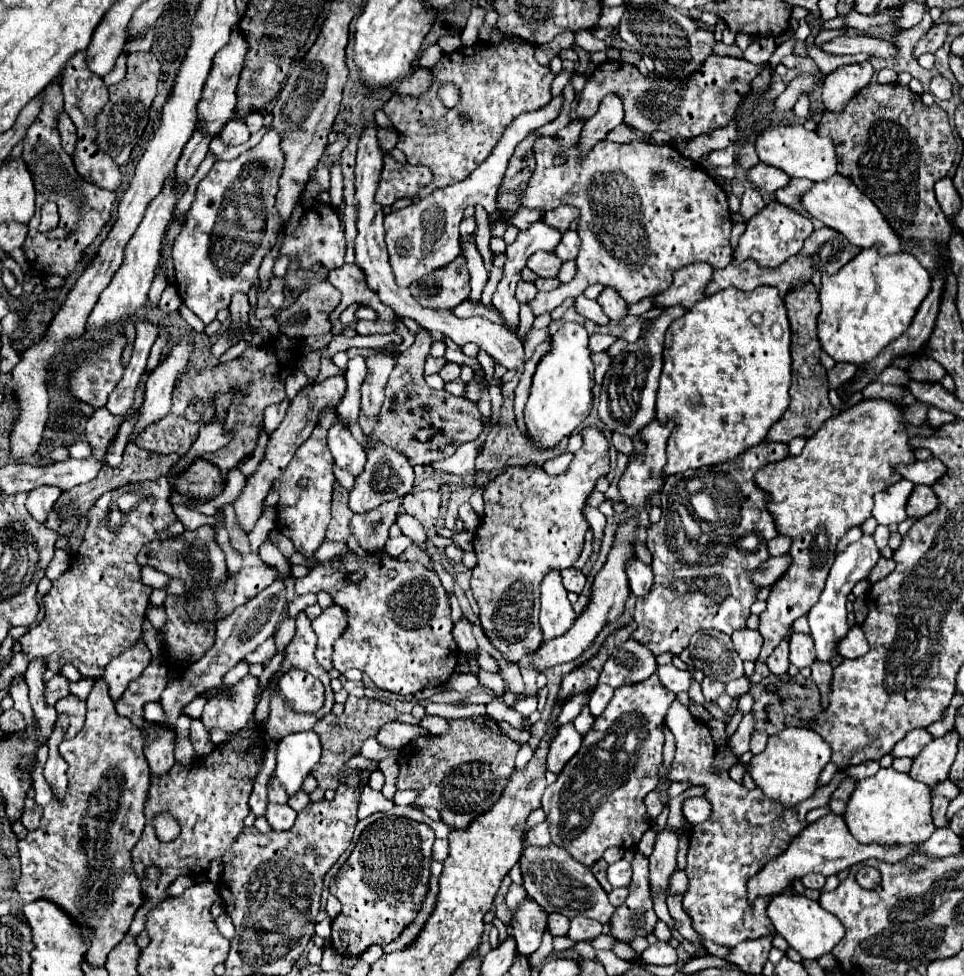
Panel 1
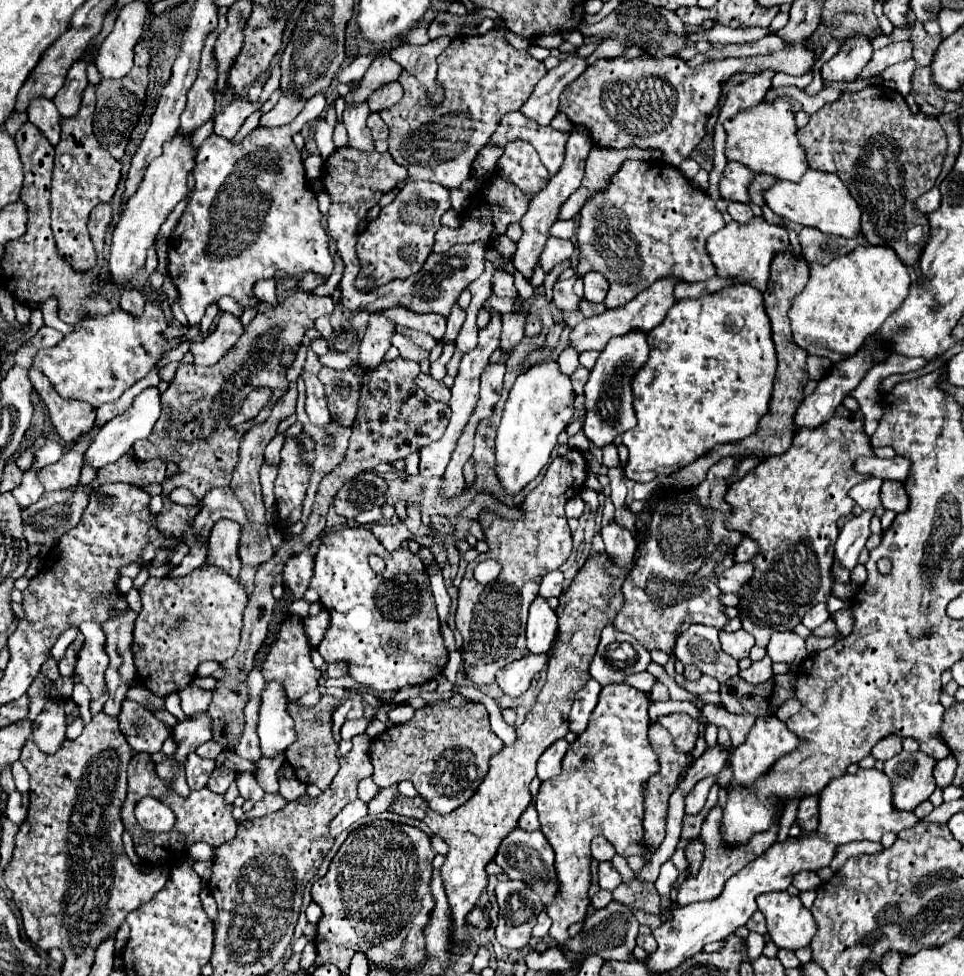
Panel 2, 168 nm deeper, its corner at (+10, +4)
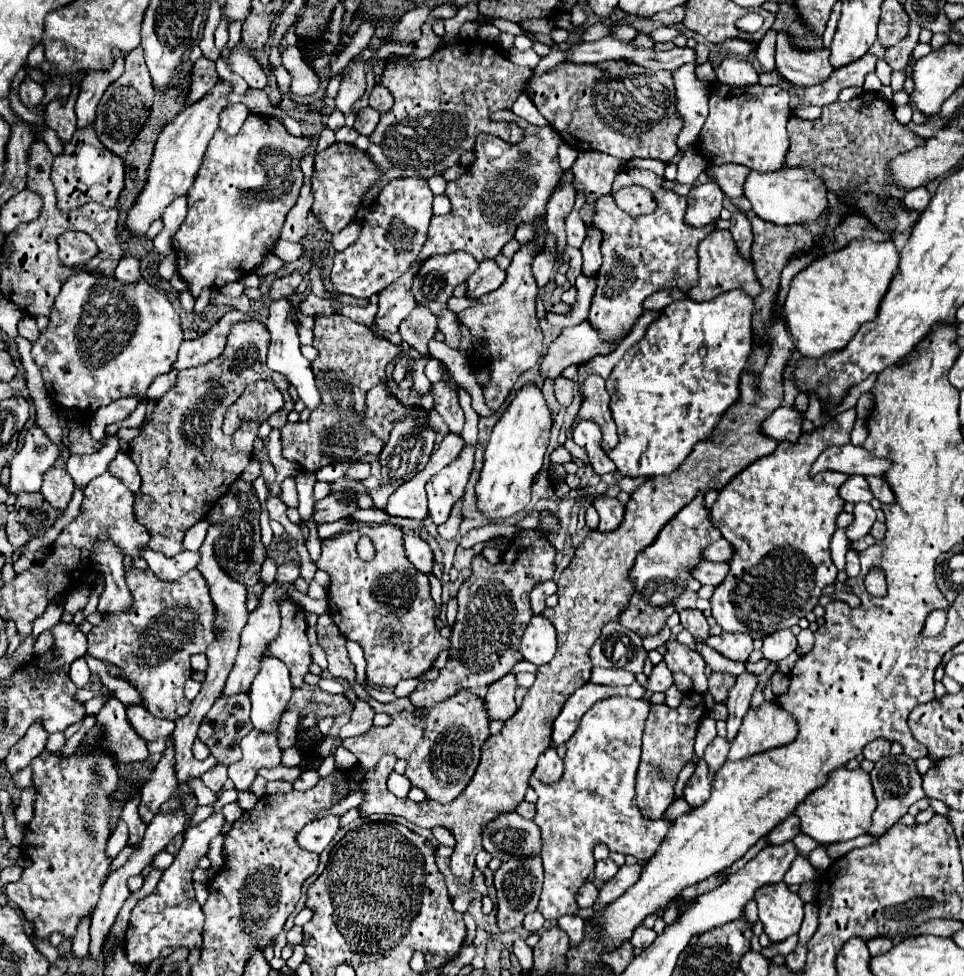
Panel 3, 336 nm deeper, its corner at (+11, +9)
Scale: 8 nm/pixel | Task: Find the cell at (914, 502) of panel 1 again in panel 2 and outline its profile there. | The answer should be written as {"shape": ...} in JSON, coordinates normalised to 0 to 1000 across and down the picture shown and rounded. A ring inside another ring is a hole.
{"shape":[[[918,493],[914,499],[914,513],[918,522],[924,522],[928,526],[941,524],[943,509],[941,509],[939,497],[933,493]]]}

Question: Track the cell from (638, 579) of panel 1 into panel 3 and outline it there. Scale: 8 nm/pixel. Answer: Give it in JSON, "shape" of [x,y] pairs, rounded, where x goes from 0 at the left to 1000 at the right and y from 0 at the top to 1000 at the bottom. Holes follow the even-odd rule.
{"shape":[[[620,508],[618,512],[614,512],[614,518],[618,520],[620,529],[622,529],[622,545],[633,545],[637,543],[647,529],[647,516],[641,510],[633,510],[633,508]]]}

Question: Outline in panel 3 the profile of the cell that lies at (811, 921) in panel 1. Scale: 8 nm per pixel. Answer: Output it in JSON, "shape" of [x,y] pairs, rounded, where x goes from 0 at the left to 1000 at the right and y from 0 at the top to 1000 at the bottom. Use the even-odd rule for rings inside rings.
{"shape":[[[813,904],[786,910],[782,922],[786,926],[786,941],[801,965],[811,965],[828,957],[834,941],[834,924]]]}

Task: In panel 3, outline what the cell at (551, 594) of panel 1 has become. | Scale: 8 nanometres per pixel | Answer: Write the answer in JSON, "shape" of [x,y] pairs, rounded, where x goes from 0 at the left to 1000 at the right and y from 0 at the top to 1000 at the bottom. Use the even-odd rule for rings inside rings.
{"shape":[[[554,631],[539,658],[539,670],[544,676],[562,682],[575,674],[577,668],[577,645],[564,631]]]}

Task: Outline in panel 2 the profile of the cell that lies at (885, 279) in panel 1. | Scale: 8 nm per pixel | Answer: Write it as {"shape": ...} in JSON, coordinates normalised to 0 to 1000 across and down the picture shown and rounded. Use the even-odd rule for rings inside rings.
{"shape":[[[895,251],[860,272],[841,269],[841,284],[833,300],[818,317],[823,349],[839,364],[858,366],[864,372],[887,364],[908,343],[920,325],[933,317],[945,294],[945,282],[926,255]]]}

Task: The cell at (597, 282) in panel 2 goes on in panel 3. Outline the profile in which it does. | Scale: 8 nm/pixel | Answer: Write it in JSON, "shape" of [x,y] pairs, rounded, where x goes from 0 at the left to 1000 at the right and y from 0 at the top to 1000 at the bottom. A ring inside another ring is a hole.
{"shape":[[[616,230],[610,232],[608,246],[604,250],[604,262],[606,262],[606,283],[618,283],[622,270],[624,270],[624,260],[622,260],[622,248],[624,248],[624,238],[616,234]]]}

